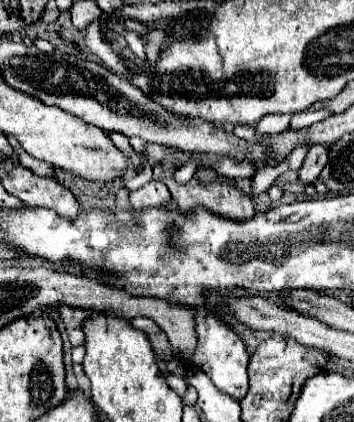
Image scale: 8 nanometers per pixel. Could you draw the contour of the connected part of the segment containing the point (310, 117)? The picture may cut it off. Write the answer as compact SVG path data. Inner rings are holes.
M317 110L317 112L299 112L299 114L295 114L293 118L291 118L291 128L293 130L299 130L299 128L307 128L307 126L311 126L311 124L315 124L315 122L321 122L321 120L325 120L329 116L329 112L327 110Z

